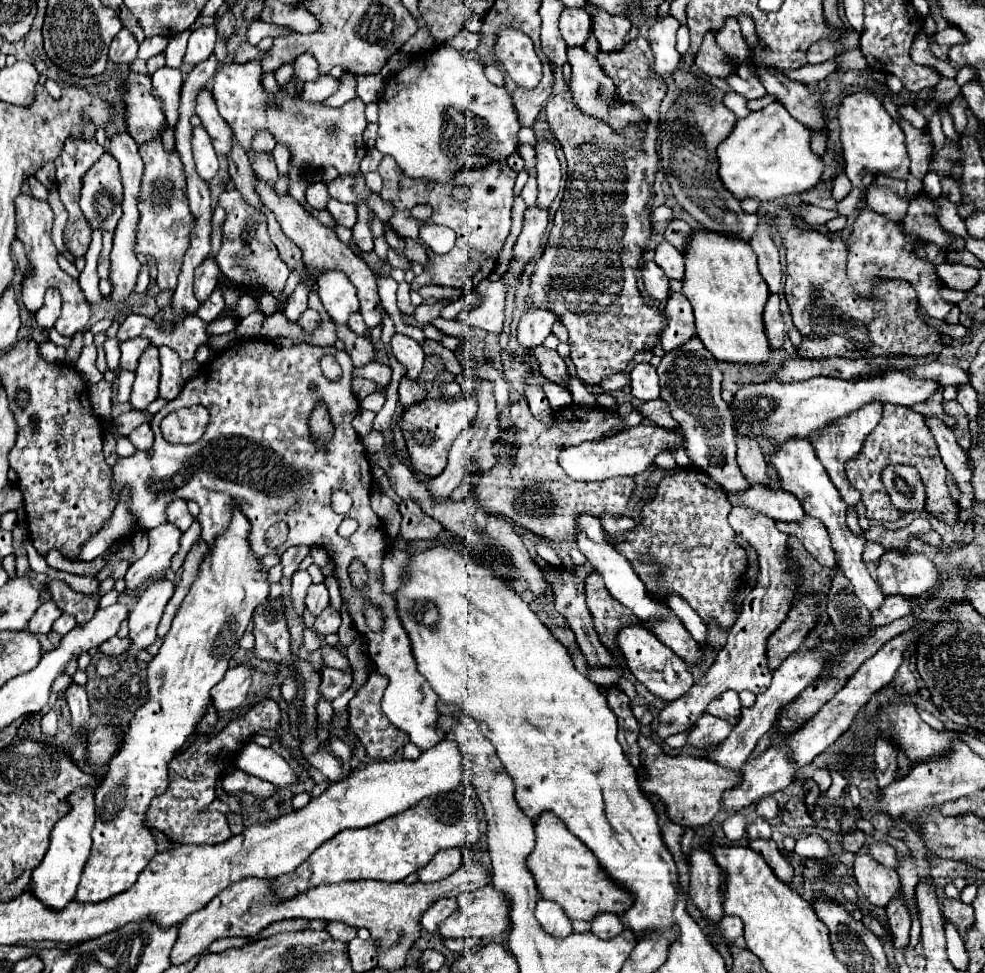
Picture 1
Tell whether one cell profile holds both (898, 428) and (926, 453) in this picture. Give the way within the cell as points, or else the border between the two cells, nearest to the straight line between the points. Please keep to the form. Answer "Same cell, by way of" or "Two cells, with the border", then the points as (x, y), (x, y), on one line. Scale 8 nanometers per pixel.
Same cell, by way of (903, 431), (908, 439)

